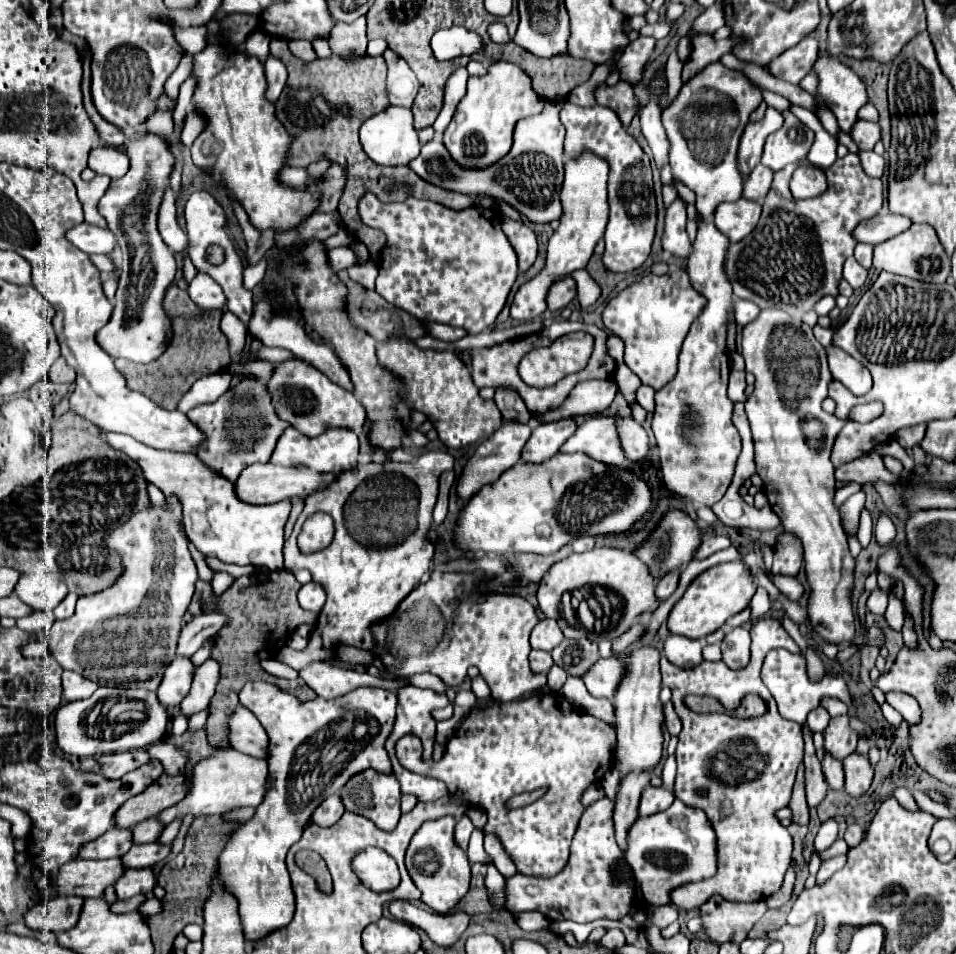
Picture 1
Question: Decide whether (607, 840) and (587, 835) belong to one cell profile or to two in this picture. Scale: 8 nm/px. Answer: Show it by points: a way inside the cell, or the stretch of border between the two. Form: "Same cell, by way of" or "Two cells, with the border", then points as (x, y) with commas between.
Same cell, by way of (596, 842)

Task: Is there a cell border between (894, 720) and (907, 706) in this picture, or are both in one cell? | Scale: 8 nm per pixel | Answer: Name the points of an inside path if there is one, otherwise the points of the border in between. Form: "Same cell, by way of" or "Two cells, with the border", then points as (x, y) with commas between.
Two cells, with the border (885, 701), (894, 710), (897, 710), (904, 720)

